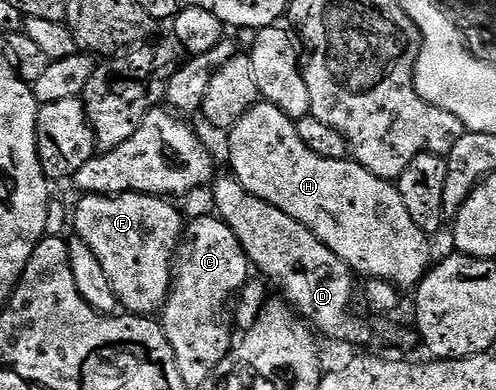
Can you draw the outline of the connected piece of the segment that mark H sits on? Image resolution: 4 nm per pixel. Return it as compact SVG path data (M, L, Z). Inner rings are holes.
M263 100L249 108L246 116L227 131L226 138L228 162L236 181L242 183L249 194L266 200L274 208L286 212L286 216L298 220L298 224L310 228L312 235L326 244L334 256L341 258L353 275L360 277L361 274L364 280L382 278L397 288L419 286L433 261L428 251L429 239L416 227L414 220L410 220L402 196L389 179L374 176L354 160L326 160L310 152L310 148L302 144L302 136L298 136L295 121L287 118L277 106Z

